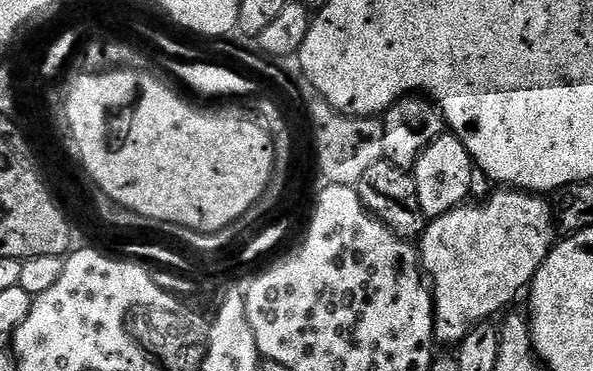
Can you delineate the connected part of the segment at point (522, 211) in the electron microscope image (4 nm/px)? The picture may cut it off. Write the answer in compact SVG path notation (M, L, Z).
M497 189L480 201L470 202L468 205L456 207L451 213L447 213L438 219L428 220L426 229L419 237L419 254L421 257L421 265L424 274L431 280L431 290L433 293L433 333L438 344L450 343L456 345L463 341L463 337L467 337L467 333L471 333L471 329L476 323L483 323L492 320L492 315L500 313L504 307L512 308L512 303L516 301L517 294L524 292L532 283L535 273L539 273L539 265L543 265L543 261L549 252L555 246L555 238L553 239L553 227L555 231L555 211L551 206L549 208L548 198L542 197L537 193L528 191L518 191L516 189Z

